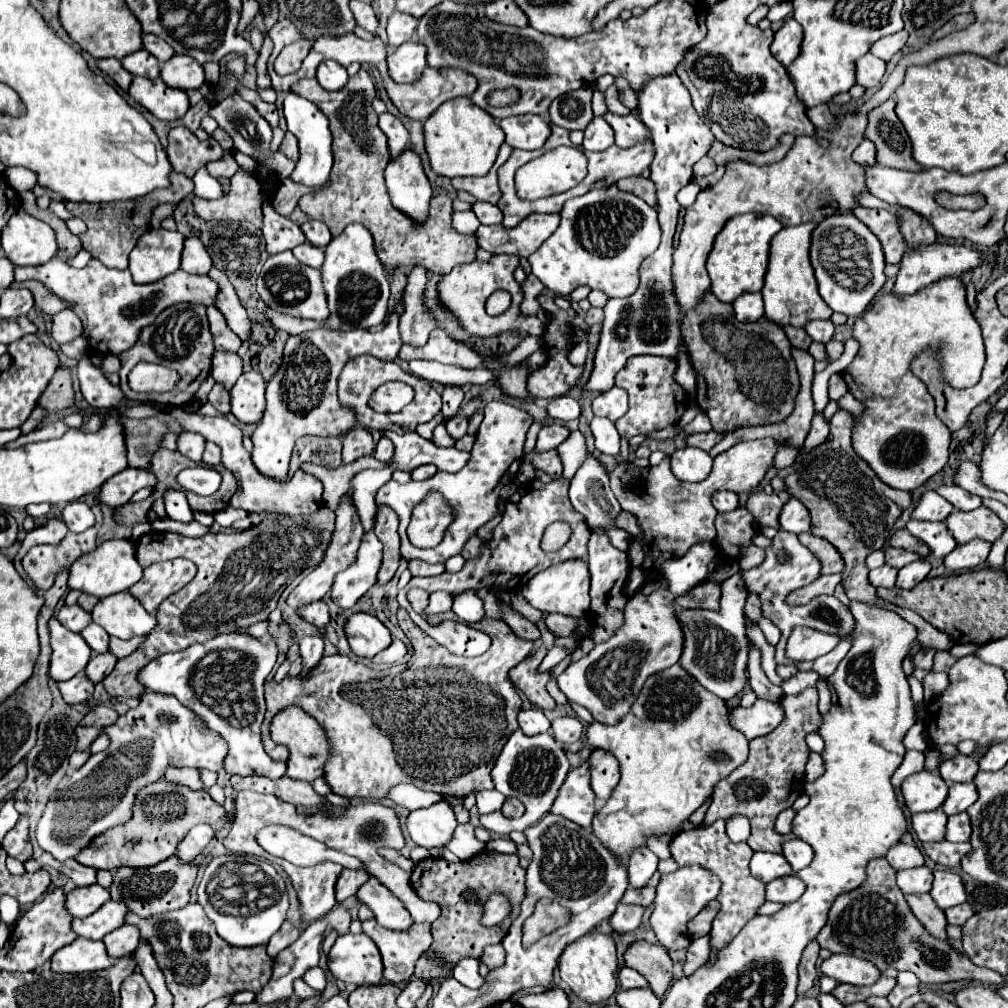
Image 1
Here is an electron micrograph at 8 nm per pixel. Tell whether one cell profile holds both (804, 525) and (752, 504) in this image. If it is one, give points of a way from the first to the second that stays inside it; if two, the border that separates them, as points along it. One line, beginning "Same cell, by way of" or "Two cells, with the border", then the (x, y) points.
Two cells, with the border (782, 530), (782, 527), (779, 523), (779, 515), (781, 514), (781, 511), (783, 510), (785, 503), (789, 501), (790, 496)

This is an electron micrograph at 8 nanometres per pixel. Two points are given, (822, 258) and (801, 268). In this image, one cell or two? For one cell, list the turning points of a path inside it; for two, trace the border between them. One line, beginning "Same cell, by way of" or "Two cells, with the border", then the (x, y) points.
Two cells, with the border (816, 224), (816, 229), (812, 234), (810, 260), (812, 260), (819, 293), (834, 312)

